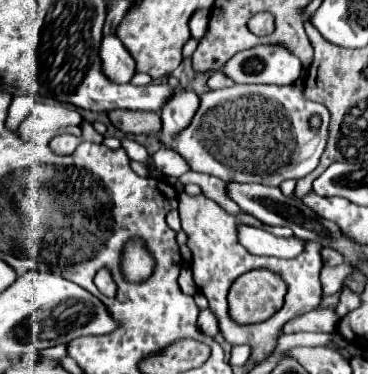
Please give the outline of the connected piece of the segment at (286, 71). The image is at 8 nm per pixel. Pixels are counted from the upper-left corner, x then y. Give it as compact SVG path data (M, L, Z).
M255 46L235 54L223 72L237 84L293 84L301 62L281 46Z

